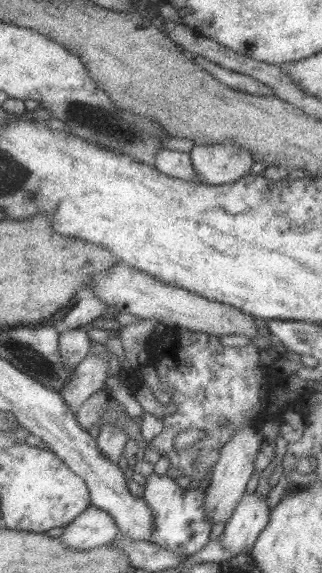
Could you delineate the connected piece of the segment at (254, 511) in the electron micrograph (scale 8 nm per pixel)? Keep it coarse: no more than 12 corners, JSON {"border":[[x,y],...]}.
{"border":[[245,492],[219,535],[233,555],[266,527],[265,497]]}

